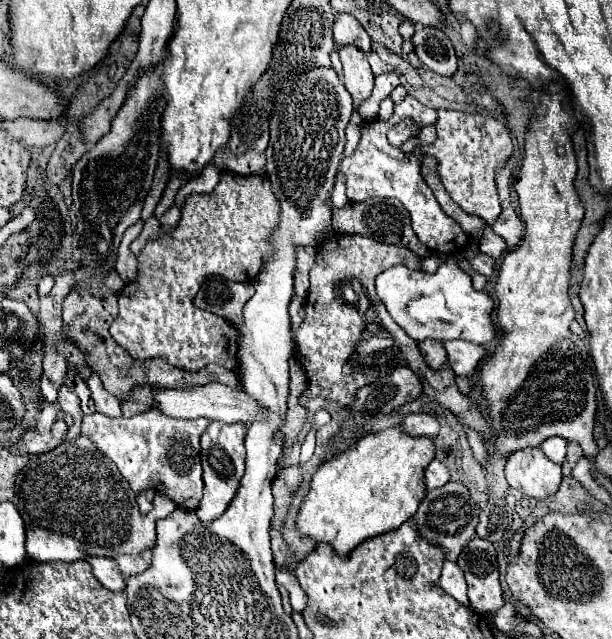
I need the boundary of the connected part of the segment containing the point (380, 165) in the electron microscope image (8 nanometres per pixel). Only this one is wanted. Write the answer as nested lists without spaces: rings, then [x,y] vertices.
[[[406,96],[400,104],[394,106],[396,112],[388,122],[382,120],[372,120],[372,122],[364,122],[362,124],[362,138],[358,148],[354,150],[352,156],[346,156],[340,162],[340,170],[346,176],[346,196],[350,202],[364,202],[368,198],[396,198],[404,204],[404,208],[408,210],[410,218],[412,218],[412,228],[416,232],[416,236],[434,252],[438,254],[450,254],[456,250],[464,250],[468,236],[466,232],[450,218],[442,212],[440,204],[436,202],[432,190],[428,188],[428,184],[424,182],[422,174],[420,174],[420,154],[412,152],[412,154],[402,154],[400,148],[390,146],[390,142],[386,140],[386,132],[398,124],[400,120],[414,120],[416,128],[424,128],[428,124],[436,122],[436,110],[420,104],[416,98]]]

